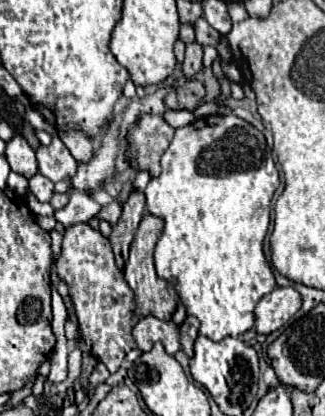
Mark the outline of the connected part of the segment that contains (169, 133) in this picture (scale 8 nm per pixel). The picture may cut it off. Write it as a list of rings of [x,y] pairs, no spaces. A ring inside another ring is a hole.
[[[145,114],[129,132],[129,160],[139,170],[149,170],[151,176],[159,174],[159,160],[173,138],[173,128],[163,120],[163,116]]]

